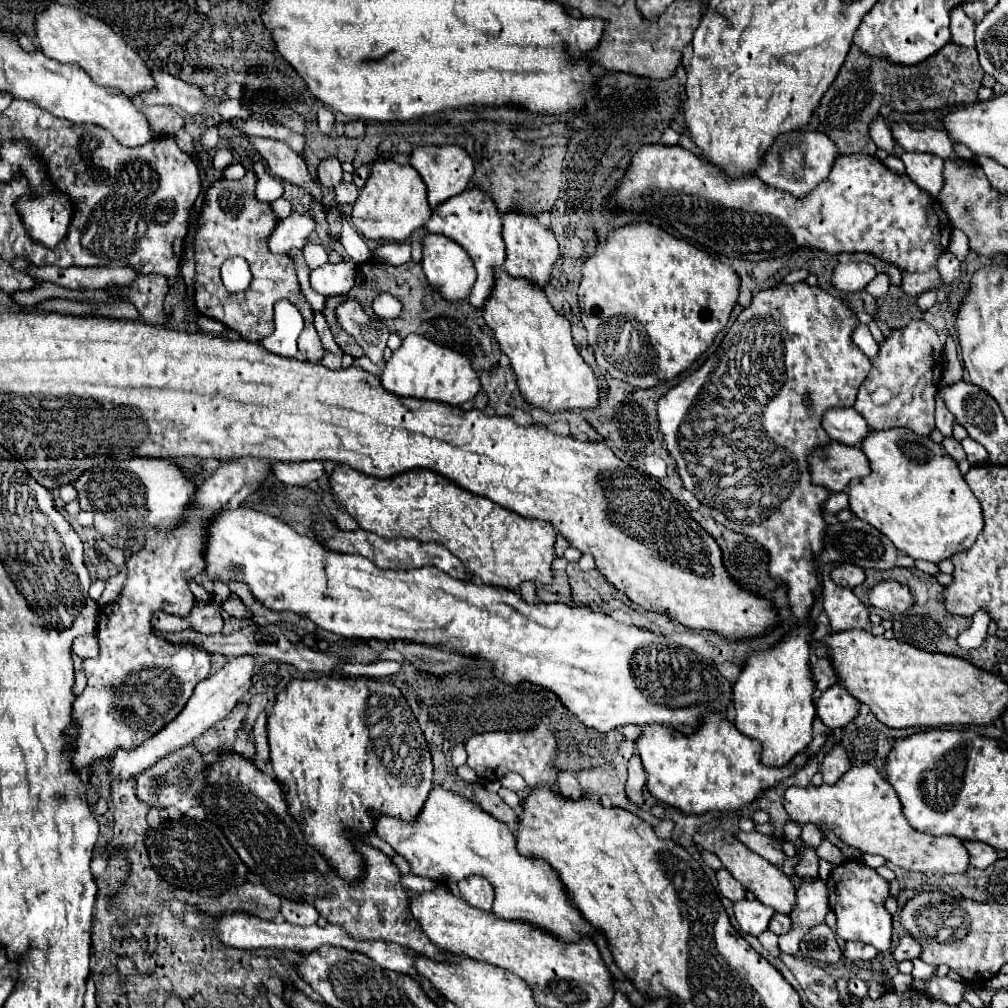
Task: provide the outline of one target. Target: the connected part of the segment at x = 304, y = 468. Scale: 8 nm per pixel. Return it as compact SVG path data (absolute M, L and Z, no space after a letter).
M302 461L302 463L274 463L272 475L288 485L306 485L318 481L324 475L322 461Z

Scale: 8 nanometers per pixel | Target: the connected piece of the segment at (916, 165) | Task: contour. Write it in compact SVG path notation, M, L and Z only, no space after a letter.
M902 153L900 159L906 165L906 173L908 177L926 193L930 193L932 197L938 195L940 187L942 187L942 157L930 155L930 153Z

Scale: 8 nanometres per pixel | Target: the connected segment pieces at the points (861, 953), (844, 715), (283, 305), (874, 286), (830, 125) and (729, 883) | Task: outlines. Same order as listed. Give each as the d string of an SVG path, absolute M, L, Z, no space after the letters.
M846 941L846 947L842 953L850 961L870 961L878 955L878 951L872 945L866 945L862 941Z
M836 683L820 695L820 699L816 701L816 713L822 723L832 731L846 727L850 721L854 721L860 711L860 705L862 703L856 701L856 697L844 691L844 685Z
M287 299L278 301L274 306L274 333L262 339L264 349L274 355L294 359L298 357L296 339L304 329L302 313Z
M879 273L867 285L865 290L876 298L884 297L889 290L890 279L886 273Z
M948 43L922 63L904 67L884 57L860 53L860 49L852 45L836 81L828 87L826 95L820 101L818 115L822 131L838 145L842 155L874 155L878 147L868 137L868 125L872 123L872 117L880 115L880 107L890 105L894 109L906 109L906 113L914 113L920 109L942 109L948 103L958 101L970 103L978 99L982 77L984 71L980 69L978 53L974 47L968 49Z
M722 867L722 869L718 869L718 887L720 887L720 893L726 897L726 899L730 899L732 903L734 901L742 901L742 899L746 899L746 889Z

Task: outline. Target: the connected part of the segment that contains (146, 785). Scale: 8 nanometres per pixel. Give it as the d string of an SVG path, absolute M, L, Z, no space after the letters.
M188 745L184 749L178 749L170 755L166 755L156 765L152 765L144 773L140 773L136 777L136 795L138 795L140 801L144 801L150 807L170 807L170 805L174 805L182 813L186 813L186 809L190 805L192 807L200 805L198 791L202 791L202 787L204 787L204 769L206 769L206 763L204 763L202 755L194 747Z

